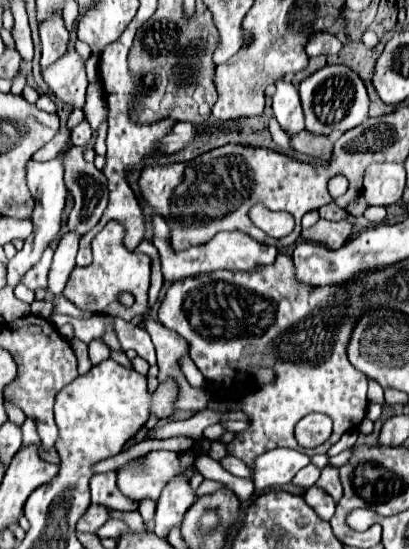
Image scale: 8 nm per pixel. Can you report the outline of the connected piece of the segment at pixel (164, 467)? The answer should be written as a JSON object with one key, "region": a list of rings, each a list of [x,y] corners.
{"region":[[[149,451],[145,455],[143,467],[125,465],[119,471],[119,489],[135,501],[143,497],[159,499],[165,483],[181,471],[179,455],[173,451]]]}

